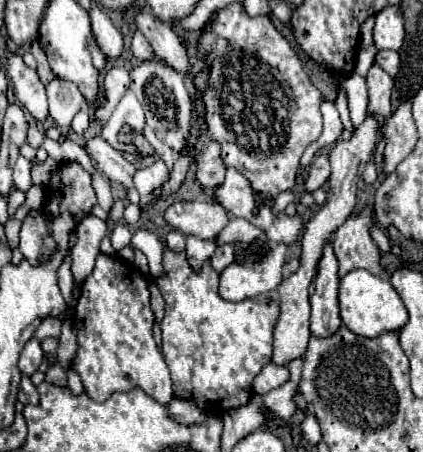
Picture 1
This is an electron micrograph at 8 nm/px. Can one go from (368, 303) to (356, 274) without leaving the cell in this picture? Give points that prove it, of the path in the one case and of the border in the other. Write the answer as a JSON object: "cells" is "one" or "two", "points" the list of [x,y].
{"cells":"one","points":[[356,299]]}

